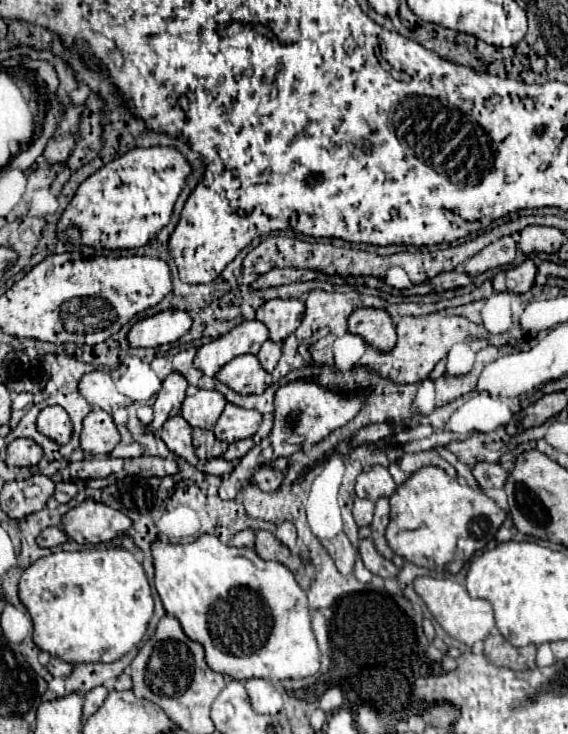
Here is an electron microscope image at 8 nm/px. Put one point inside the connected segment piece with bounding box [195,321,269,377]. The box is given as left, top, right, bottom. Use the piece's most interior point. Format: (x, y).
(248, 337)

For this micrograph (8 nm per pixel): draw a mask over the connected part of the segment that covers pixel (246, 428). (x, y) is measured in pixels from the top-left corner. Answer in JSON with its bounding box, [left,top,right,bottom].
[215,403,261,443]

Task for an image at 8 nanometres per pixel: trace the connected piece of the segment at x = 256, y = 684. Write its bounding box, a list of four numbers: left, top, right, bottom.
[245,679,283,715]

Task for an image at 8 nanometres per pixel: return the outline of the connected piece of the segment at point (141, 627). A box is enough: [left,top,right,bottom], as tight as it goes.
[19,547,153,663]

